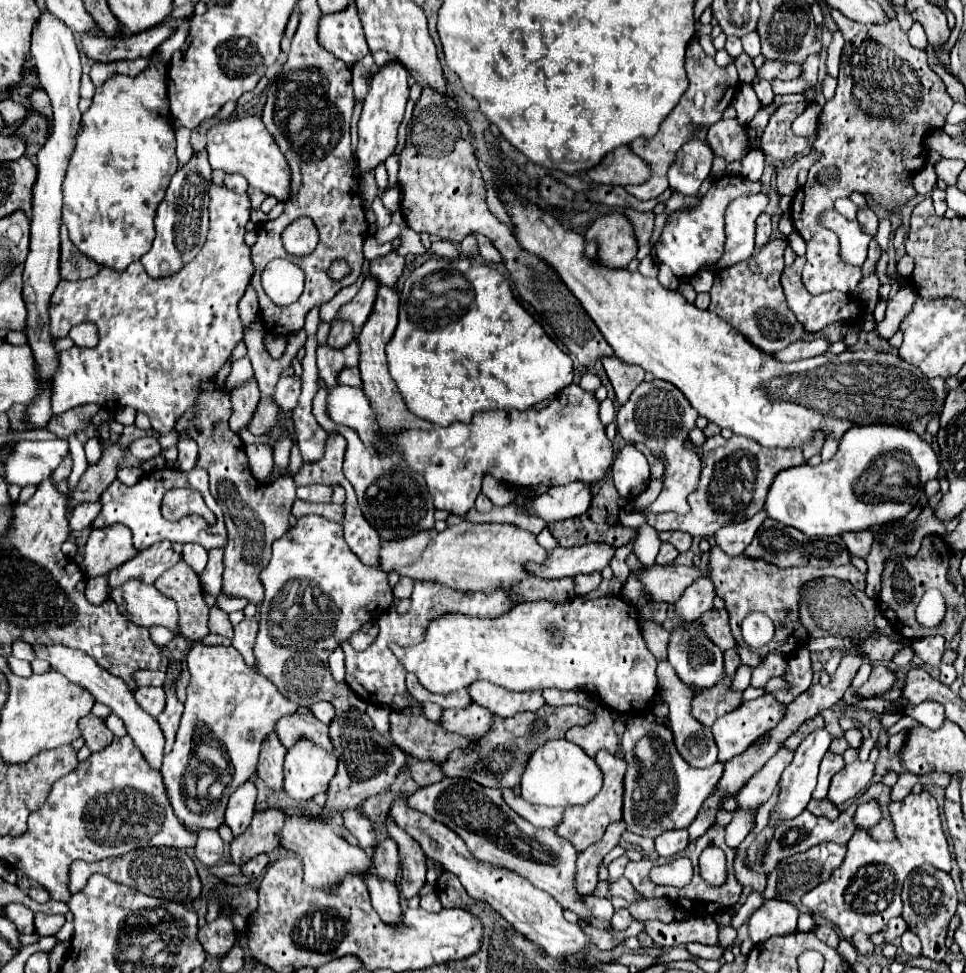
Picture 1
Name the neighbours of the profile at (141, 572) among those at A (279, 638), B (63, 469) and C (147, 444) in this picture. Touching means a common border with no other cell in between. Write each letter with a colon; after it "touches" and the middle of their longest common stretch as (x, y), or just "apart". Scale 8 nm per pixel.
A: apart
B: apart
C: apart

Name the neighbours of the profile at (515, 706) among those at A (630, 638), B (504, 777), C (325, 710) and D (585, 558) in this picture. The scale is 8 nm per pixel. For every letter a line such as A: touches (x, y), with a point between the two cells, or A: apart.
A: touches (503, 687)
B: touches (519, 712)
C: apart
D: apart

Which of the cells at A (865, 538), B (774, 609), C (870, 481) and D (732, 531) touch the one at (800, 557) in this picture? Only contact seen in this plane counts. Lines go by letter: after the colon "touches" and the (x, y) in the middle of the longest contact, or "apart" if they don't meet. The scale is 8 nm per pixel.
A: touches (845, 544)
B: touches (795, 565)
C: touches (800, 530)
D: touches (754, 536)

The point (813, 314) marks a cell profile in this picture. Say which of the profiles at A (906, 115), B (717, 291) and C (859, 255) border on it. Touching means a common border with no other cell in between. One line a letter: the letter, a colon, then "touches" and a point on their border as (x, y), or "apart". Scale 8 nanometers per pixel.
A: touches (822, 292)
B: touches (787, 303)
C: apart

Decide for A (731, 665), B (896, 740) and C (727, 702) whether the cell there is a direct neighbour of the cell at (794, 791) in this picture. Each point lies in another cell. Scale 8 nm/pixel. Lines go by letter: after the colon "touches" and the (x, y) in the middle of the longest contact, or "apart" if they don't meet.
A: apart
B: apart
C: apart

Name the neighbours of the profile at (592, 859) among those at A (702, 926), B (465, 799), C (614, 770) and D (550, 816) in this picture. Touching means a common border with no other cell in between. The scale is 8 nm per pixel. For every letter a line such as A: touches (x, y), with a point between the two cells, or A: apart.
A: apart
B: touches (575, 876)
C: touches (601, 837)
D: apart

